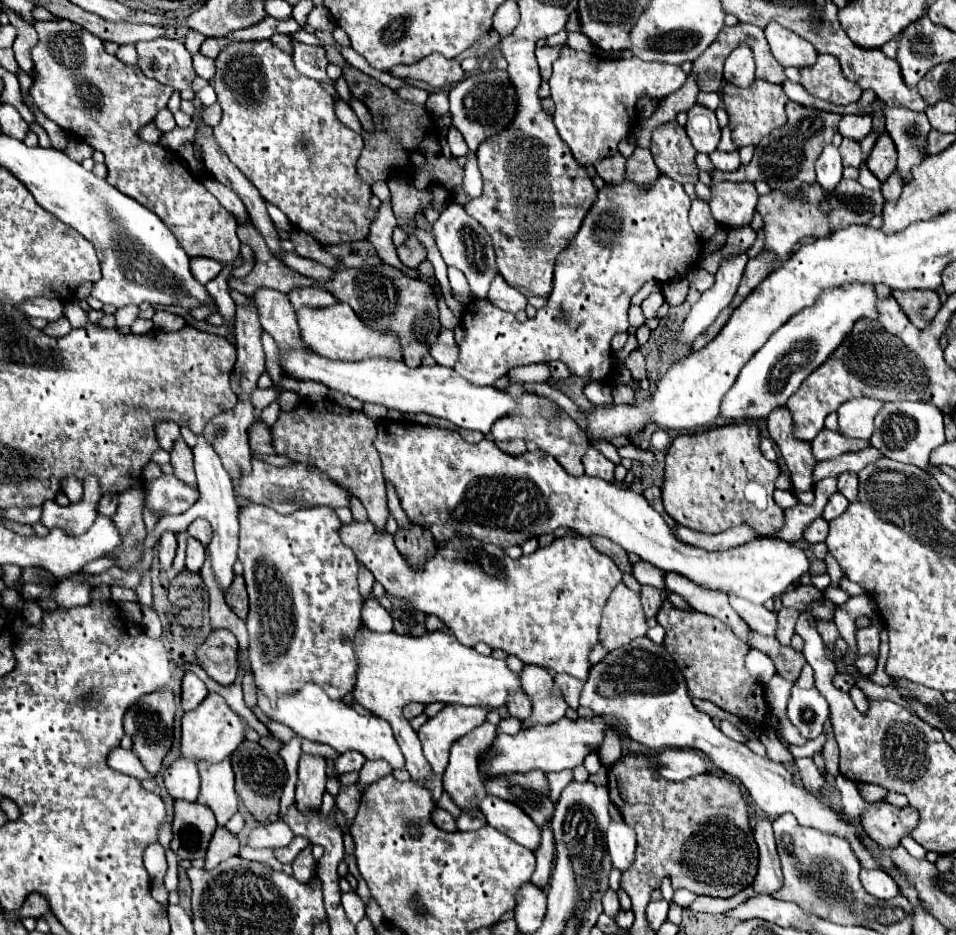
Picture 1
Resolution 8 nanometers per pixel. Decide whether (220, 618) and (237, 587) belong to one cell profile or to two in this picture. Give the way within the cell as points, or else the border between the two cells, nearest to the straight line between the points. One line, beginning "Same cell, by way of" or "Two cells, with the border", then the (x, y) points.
Two cells, with the border (225, 593), (226, 604), (230, 606), (232, 612), (234, 612), (234, 614), (236, 614), (238, 618), (241, 618), (242, 620), (246, 621)

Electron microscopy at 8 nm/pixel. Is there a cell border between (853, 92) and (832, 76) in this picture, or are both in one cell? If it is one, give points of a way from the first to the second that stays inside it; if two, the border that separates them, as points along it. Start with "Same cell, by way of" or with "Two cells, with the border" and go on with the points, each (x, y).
Same cell, by way of (842, 88)

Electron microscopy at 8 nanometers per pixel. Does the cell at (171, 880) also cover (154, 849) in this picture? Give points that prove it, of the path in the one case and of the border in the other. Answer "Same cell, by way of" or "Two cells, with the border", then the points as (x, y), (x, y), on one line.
Two cells, with the border (163, 884), (168, 869), (165, 850)

